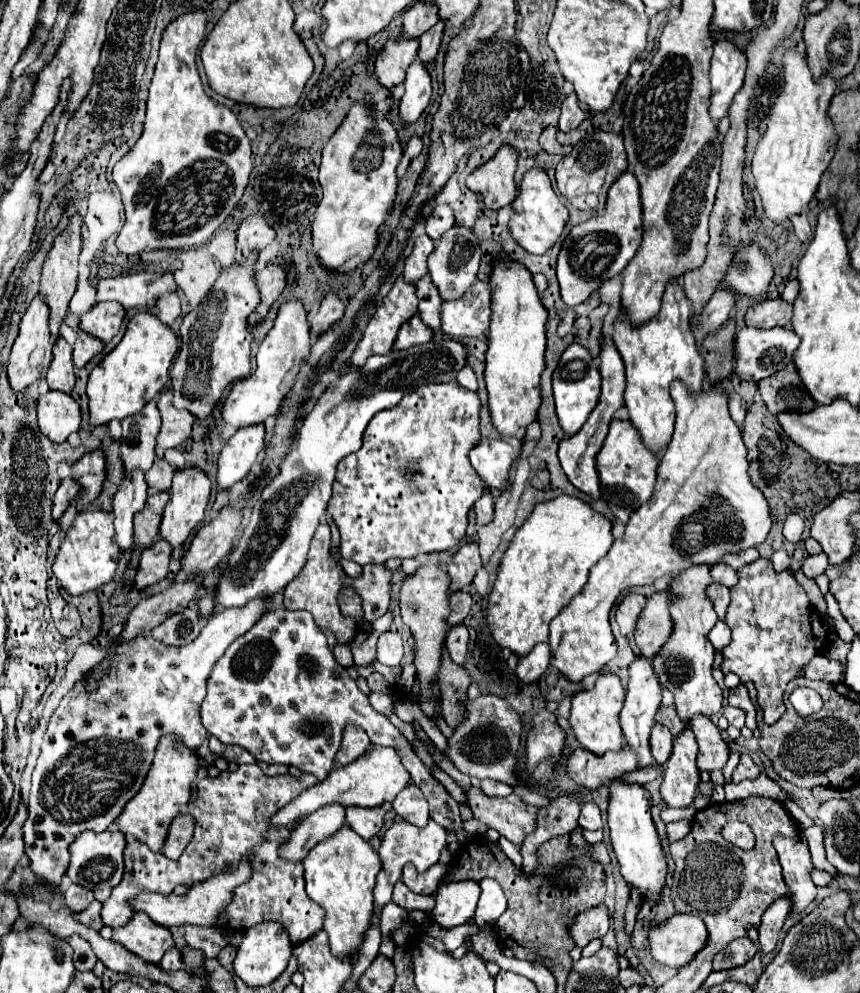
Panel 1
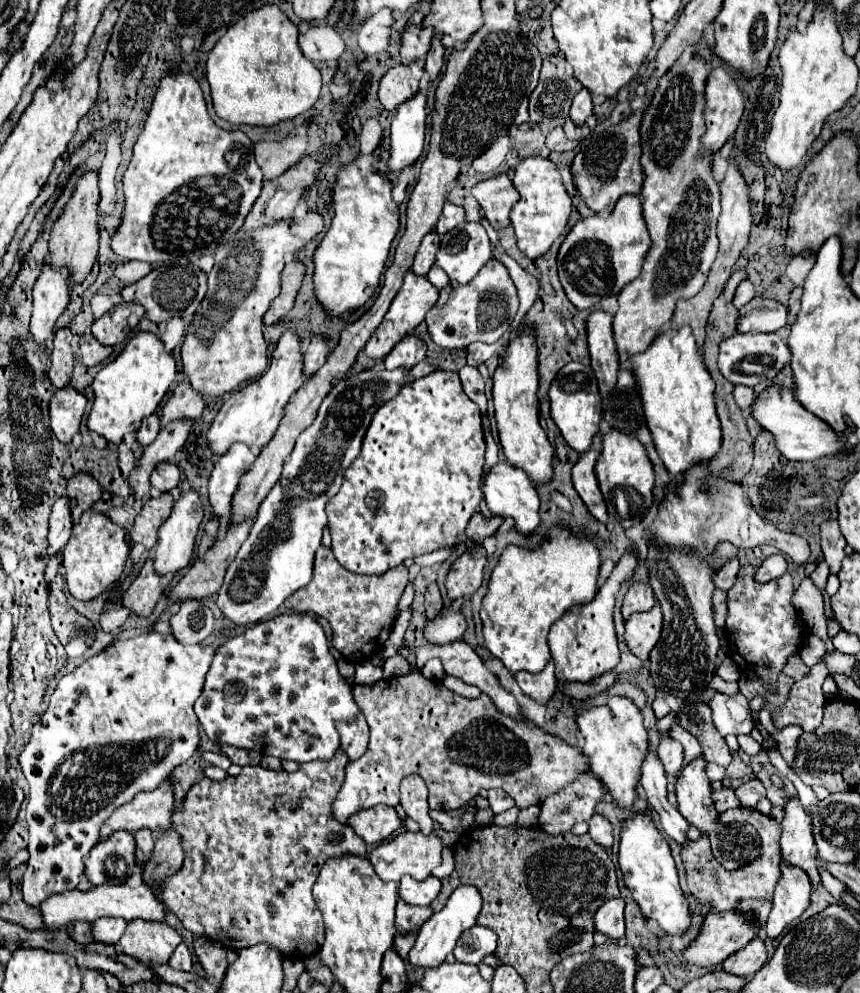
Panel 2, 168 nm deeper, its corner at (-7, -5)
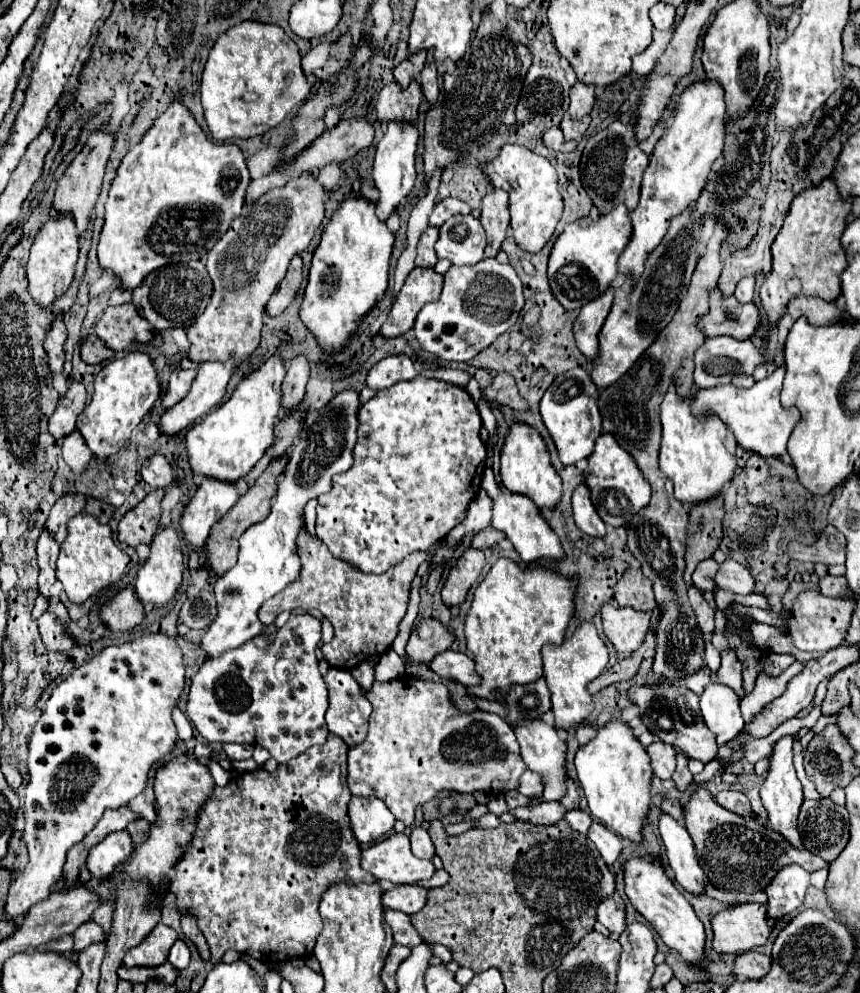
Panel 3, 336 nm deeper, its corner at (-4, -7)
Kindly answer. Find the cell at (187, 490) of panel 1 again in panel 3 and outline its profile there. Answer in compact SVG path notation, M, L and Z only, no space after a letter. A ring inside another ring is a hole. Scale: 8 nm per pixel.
M171 527L169 529L161 529L151 541L151 555L149 555L149 559L137 571L135 595L149 609L165 607L173 599L173 595L177 593L177 589L181 585L181 577L183 577L183 555L181 555L179 533L173 531Z

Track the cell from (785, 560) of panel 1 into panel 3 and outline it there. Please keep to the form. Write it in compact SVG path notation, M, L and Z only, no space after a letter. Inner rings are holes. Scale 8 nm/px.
M725 559L717 573L715 573L715 583L719 589L731 591L731 593L741 593L741 595L749 595L753 593L753 577L749 571L745 571L745 567L741 567L737 561L733 559Z

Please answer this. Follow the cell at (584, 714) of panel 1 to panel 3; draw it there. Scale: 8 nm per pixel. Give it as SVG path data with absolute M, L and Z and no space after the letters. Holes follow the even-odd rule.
M611 721L609 725L601 727L595 739L579 747L575 767L591 815L619 837L639 843L643 839L641 831L651 805L649 787L653 773L649 767L649 755L633 731L619 721Z

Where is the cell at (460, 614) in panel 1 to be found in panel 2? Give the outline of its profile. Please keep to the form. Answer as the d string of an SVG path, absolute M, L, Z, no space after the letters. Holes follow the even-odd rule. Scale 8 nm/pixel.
M444 607L434 621L426 621L424 635L434 645L446 645L462 639L466 631L466 617L454 607Z

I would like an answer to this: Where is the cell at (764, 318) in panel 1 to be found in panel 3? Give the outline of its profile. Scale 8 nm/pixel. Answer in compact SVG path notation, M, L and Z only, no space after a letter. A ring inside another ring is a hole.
M719 287L709 291L709 313L701 317L697 327L703 335L729 335L733 339L749 339L759 327L759 309L755 303L739 303L735 295L723 295Z

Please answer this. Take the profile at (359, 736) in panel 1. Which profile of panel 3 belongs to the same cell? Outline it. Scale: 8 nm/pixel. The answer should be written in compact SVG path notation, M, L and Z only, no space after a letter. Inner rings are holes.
M329 669L323 675L329 691L327 725L329 731L341 737L349 747L361 743L367 735L367 721L371 715L371 703L357 687L347 669Z

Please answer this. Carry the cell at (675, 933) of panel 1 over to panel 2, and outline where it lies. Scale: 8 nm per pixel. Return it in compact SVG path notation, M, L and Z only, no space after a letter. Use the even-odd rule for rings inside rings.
M710 911L704 917L700 933L682 951L680 959L688 965L698 965L698 967L720 965L726 957L742 949L754 937L756 931L748 925L744 915L734 911L728 913Z

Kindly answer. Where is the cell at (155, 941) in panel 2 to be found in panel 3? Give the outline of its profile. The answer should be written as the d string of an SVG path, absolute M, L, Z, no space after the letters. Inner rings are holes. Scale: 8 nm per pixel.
M157 923L155 929L141 941L141 945L133 947L127 951L123 965L125 967L157 967L167 961L169 947L177 941L177 933L163 925Z

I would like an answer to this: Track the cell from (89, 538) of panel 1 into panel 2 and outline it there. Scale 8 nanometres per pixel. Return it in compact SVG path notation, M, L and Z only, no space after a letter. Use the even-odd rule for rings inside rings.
M86 511L72 527L72 537L64 545L64 571L66 571L66 585L74 599L78 601L90 601L96 599L100 593L104 593L114 581L120 579L124 571L124 563L128 559L130 545L124 539L124 529L116 523L112 523L106 515L96 511Z

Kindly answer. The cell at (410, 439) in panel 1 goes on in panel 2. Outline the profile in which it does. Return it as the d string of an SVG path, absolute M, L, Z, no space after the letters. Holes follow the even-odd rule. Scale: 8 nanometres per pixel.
M434 371L426 377L416 379L414 383L406 385L400 391L400 397L394 397L392 401L388 401L388 405L382 405L376 411L376 417L372 417L372 423L366 431L364 437L364 445L360 451L358 461L354 461L346 473L344 473L344 483L340 487L340 491L332 497L332 501L328 501L326 505L326 513L328 513L328 527L330 527L330 535L332 535L332 551L336 561L346 567L348 571L354 573L366 573L366 575L380 575L386 573L388 569L400 565L406 559L414 559L418 555L424 553L432 553L438 549L446 549L446 547L454 547L456 543L460 543L460 539L464 537L464 529L470 521L470 517L474 513L480 511L480 501L482 497L482 489L480 489L480 477L482 477L482 469L484 469L484 429L482 429L482 417L480 417L480 409L478 405L464 393L462 383L458 373L452 371Z

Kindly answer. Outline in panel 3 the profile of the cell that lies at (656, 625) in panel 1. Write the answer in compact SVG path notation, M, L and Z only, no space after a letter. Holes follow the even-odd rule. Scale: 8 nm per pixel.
M603 603L601 619L603 631L607 639L613 643L615 651L621 657L627 657L643 643L651 615L635 611L631 607L619 607L617 603Z

